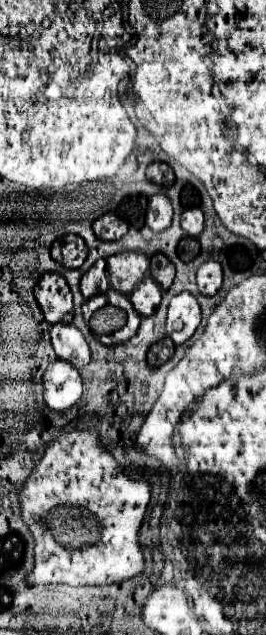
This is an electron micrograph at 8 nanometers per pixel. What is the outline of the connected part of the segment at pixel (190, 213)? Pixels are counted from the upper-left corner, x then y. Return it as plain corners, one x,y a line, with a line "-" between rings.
197,207
187,209
187,211
181,215
181,227
183,227
189,235
197,237
197,235
203,231
203,211
197,209

